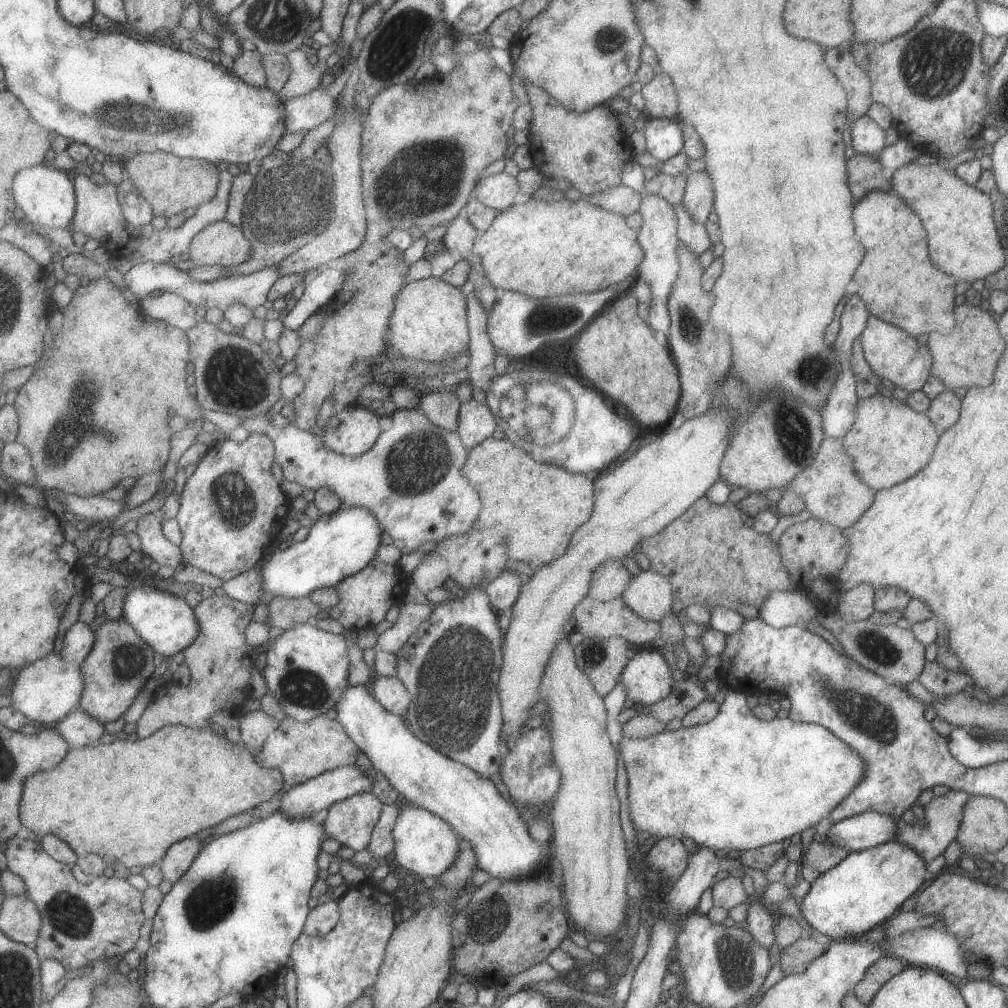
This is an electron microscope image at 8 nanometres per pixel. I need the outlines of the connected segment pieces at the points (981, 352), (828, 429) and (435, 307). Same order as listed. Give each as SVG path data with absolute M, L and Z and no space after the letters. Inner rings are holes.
M974 306L956 308L956 326L948 336L940 336L938 332L930 334L928 348L934 356L931 375L944 382L946 388L970 388L970 386L988 386L994 380L996 362L1004 352L1004 340L998 332L996 320ZM960 328L960 330L958 330Z
M847 366L837 376L823 408L823 431L826 437L842 439L852 428L859 399L854 371Z
M430 277L424 280L408 283L397 298L389 342L398 356L416 358L426 362L439 364L444 360L456 358L471 348L471 328L469 325L469 300L460 287L450 284L443 277Z

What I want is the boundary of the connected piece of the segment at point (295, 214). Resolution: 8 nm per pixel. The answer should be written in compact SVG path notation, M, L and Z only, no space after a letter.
M339 117L331 118L307 132L303 144L296 151L274 153L264 160L255 187L247 198L246 224L243 226L255 251L248 262L231 268L228 277L251 275L276 267L332 226L336 216L336 175L332 166L317 159L317 153L320 144L333 135L338 121Z

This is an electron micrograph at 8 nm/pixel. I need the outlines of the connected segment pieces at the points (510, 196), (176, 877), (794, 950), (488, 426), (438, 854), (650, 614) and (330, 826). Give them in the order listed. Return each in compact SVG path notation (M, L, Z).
M505 171L484 177L479 181L475 197L489 207L507 211L522 200L520 179Z
M198 835L176 843L162 861L165 880L180 882L205 848Z
M800 937L793 945L787 946L779 954L780 968L786 975L804 972L812 959L826 952L827 946L816 941L813 937Z
M472 399L463 403L459 431L469 449L494 436L499 427L499 420L488 402L482 403Z
M414 804L403 809L393 835L397 842L397 860L420 879L427 876L438 879L448 872L463 846L460 834L443 816Z
M651 568L632 574L632 580L622 596L638 616L649 621L661 621L666 615L675 614L674 597L669 578Z
M373 791L340 801L323 816L327 836L355 851L368 849L384 807L382 799Z

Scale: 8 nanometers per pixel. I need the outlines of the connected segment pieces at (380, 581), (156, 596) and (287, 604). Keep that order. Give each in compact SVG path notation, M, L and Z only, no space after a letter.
M377 558L368 568L343 580L337 586L341 601L328 613L345 624L347 630L360 632L363 628L376 627L388 619L388 613L396 604L404 605L407 602L406 590L408 590L410 577L400 564L388 564Z
M135 585L128 595L125 606L126 616L157 652L169 656L177 656L188 647L191 647L201 635L199 616L184 597L173 594L170 590L164 591L155 585Z
M312 595L298 598L277 596L271 602L270 621L274 627L289 631L296 625L318 618L322 609Z

